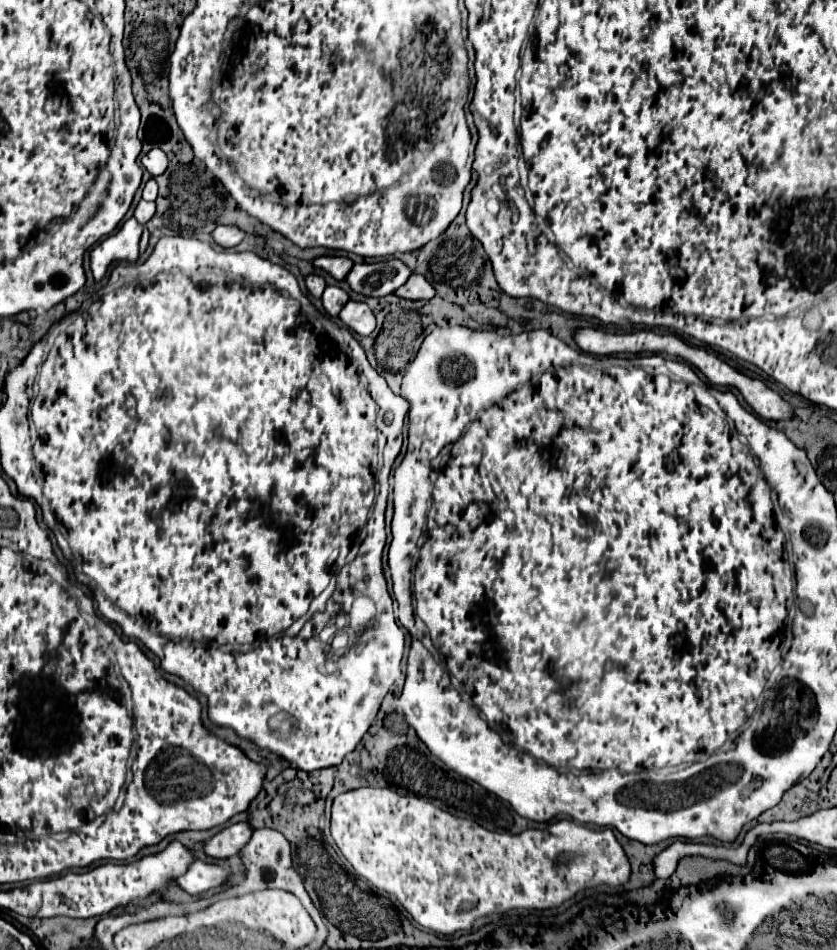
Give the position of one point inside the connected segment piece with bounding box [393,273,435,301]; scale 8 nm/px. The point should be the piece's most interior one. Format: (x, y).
(416, 289)

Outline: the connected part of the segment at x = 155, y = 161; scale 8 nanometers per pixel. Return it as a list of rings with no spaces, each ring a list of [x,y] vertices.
[[[153,147],[149,153],[145,153],[145,155],[141,157],[141,165],[143,165],[153,177],[157,177],[157,175],[165,173],[165,169],[167,169],[167,155],[165,155],[159,147]]]

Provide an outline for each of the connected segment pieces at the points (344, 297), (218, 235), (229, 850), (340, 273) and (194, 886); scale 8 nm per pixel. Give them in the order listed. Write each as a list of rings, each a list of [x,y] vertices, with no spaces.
[[[325,287],[321,301],[323,301],[325,311],[327,311],[331,317],[337,317],[339,311],[341,311],[341,307],[349,301],[349,295],[347,295],[341,287]]]
[[[217,225],[213,229],[211,237],[221,247],[235,247],[235,245],[239,245],[243,241],[245,233],[239,227],[235,227],[235,225]]]
[[[237,823],[231,827],[225,827],[217,835],[213,835],[209,841],[205,841],[205,855],[211,859],[229,859],[241,851],[241,847],[249,841],[253,835],[253,829],[249,823]]]
[[[317,257],[317,259],[313,259],[313,267],[327,271],[333,279],[341,281],[353,267],[353,261],[347,257]]]
[[[195,861],[193,865],[189,865],[189,871],[185,871],[181,879],[177,879],[177,885],[189,895],[199,895],[219,887],[227,879],[227,875],[229,871],[219,865]]]

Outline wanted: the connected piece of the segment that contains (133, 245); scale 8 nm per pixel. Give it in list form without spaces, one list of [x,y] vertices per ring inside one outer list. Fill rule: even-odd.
[[[131,217],[123,223],[119,231],[105,237],[91,251],[91,271],[93,271],[95,281],[101,281],[105,277],[107,267],[113,261],[137,261],[141,231],[143,227],[137,223],[135,217]]]

